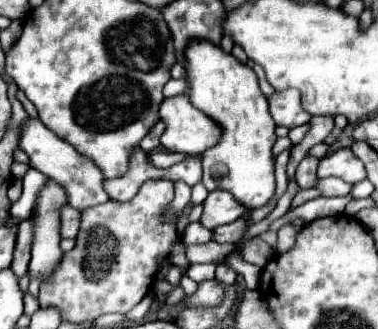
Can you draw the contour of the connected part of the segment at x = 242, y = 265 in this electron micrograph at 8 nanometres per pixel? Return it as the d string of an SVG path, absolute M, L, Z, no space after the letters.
M233 253L229 255L227 259L223 259L221 263L227 263L229 267L233 267L245 281L247 281L247 289L257 289L259 285L259 275L261 275L261 269L257 265L251 265L247 261L243 261L239 257L239 253Z

